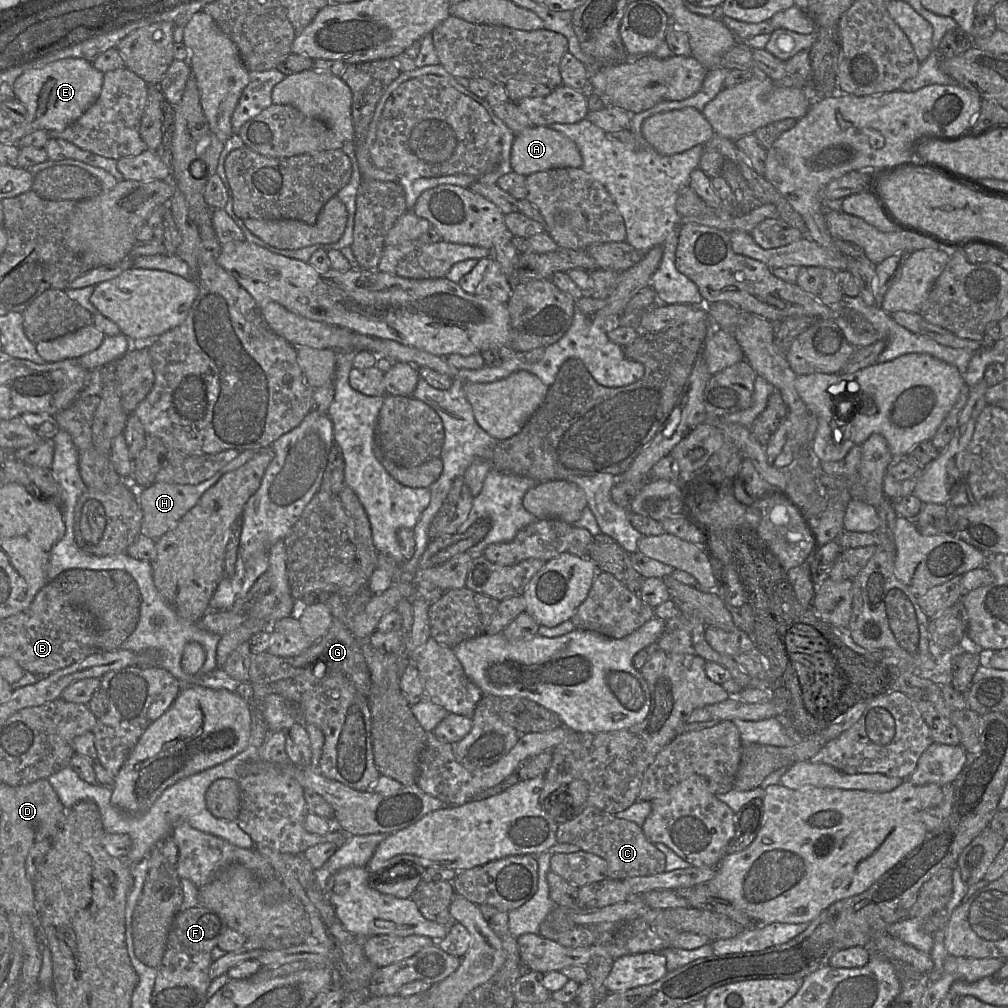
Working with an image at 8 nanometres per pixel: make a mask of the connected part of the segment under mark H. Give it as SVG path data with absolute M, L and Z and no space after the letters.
M244 450L240 452L211 478L196 485L155 482L146 488L138 489L138 499L142 511L141 533L152 540L158 540L178 524L180 519L198 502L203 493L213 486L221 476L245 464L255 455L256 451Z

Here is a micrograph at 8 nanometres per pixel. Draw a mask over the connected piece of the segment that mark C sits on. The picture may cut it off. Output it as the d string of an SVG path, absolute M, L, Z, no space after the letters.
M588 806L572 820L559 824L556 831L557 843L577 845L581 850L593 853L608 864L608 878L623 880L638 876L651 876L666 872L666 856L645 836L642 827L636 823L619 819Z

